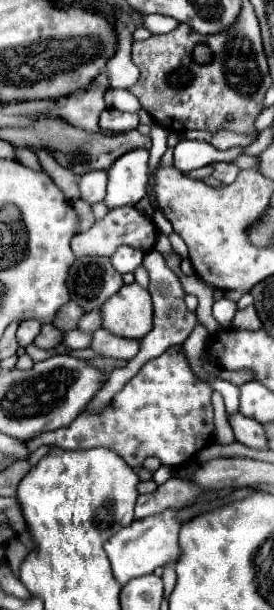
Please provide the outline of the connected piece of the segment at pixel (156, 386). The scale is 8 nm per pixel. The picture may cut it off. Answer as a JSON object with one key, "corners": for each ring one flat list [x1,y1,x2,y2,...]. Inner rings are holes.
{"corners":[[170,347,164,355,142,365,138,375,114,395,112,403,102,413,82,413,68,427,30,439,28,451,34,453,40,445,58,445,66,451,110,447,136,469,142,467,146,457,158,457,162,465,178,469,210,443,212,431,212,389,192,373,180,347]]}

